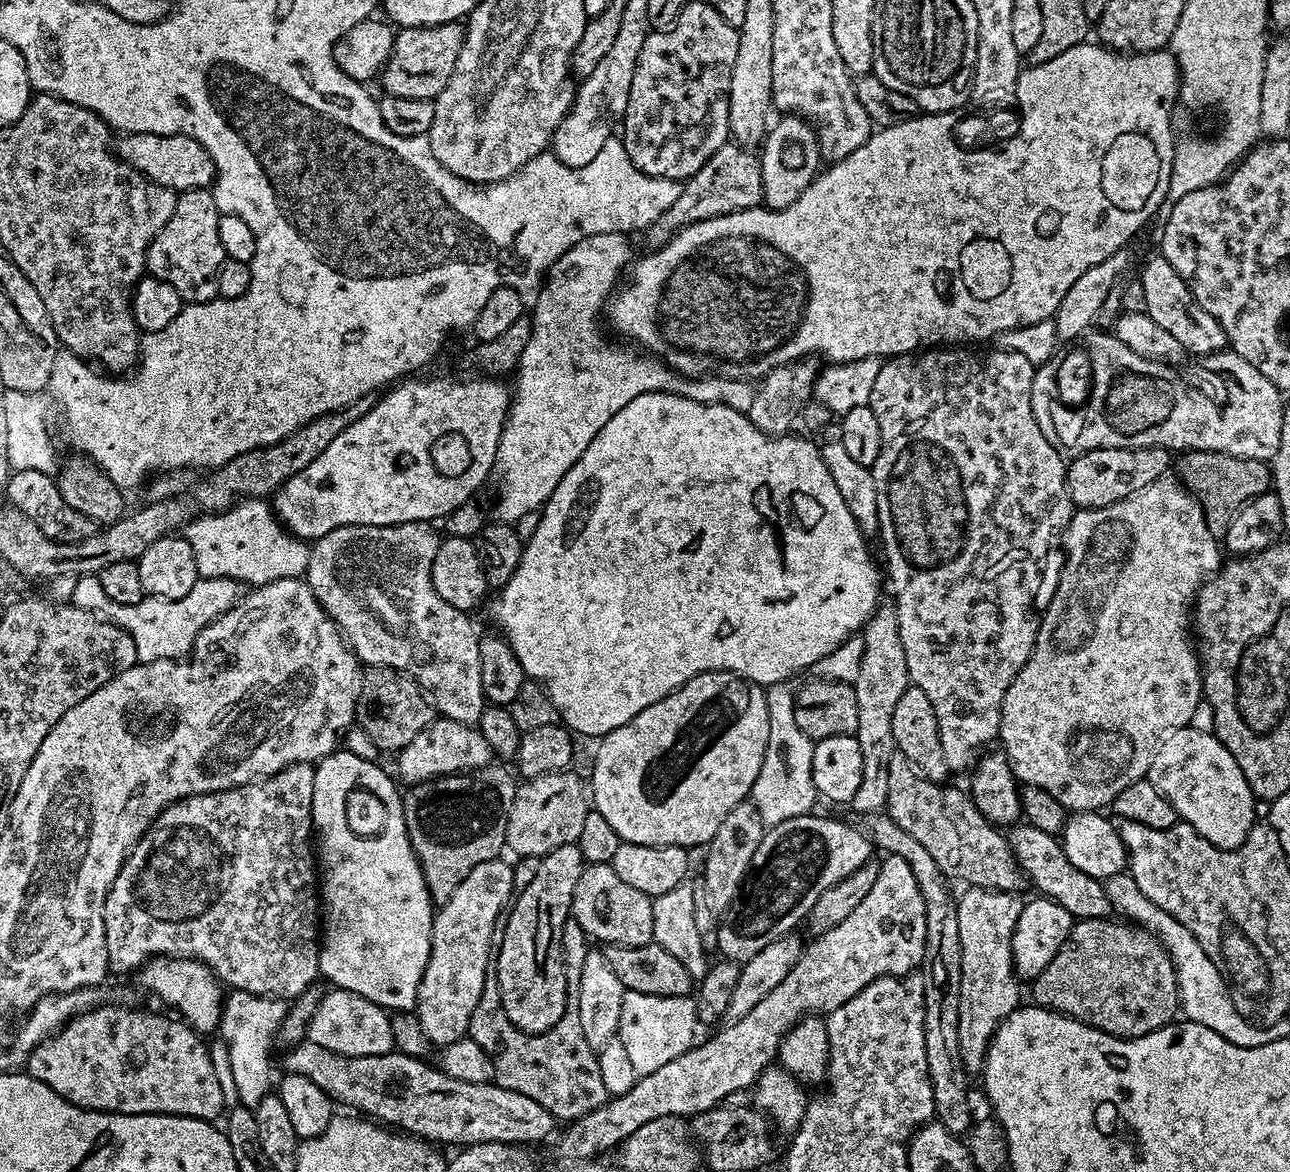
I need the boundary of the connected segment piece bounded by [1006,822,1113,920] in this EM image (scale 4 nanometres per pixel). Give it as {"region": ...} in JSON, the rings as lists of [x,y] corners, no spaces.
{"region":[[[1027,822],[1017,823],[1006,837],[1014,858],[1020,863],[1020,869],[1030,884],[1040,891],[1037,893],[1041,897],[1058,902],[1058,906],[1066,906],[1066,910],[1070,910],[1070,914],[1076,920],[1108,918],[1113,915],[1110,898],[1106,898],[1104,881],[1095,880],[1089,874],[1078,870],[1064,853],[1061,841],[1057,837],[1045,834]]]}

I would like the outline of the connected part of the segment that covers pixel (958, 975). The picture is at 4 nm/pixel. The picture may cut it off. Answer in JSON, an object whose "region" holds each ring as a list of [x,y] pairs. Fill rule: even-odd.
{"region":[[[887,811],[863,813],[862,831],[881,853],[902,858],[914,870],[914,882],[918,882],[918,890],[922,894],[922,902],[926,902],[926,950],[922,971],[922,994],[924,995],[924,1033],[926,1034],[926,1066],[930,1070],[930,1086],[934,1090],[936,1103],[935,1119],[946,1130],[955,1134],[967,1133],[974,1123],[972,1104],[968,1101],[968,1083],[970,1077],[964,1069],[960,1043],[958,1042],[958,1006],[962,998],[962,938],[958,938],[958,910],[956,909],[957,897],[952,896],[953,885],[946,874],[938,870],[938,862],[926,851],[926,846],[918,842],[911,834],[906,834],[894,818],[888,816]]]}

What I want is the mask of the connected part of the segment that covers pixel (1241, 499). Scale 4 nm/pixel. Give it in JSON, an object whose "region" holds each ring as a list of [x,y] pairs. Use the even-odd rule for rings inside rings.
{"region":[[[1187,451],[1175,461],[1174,472],[1189,494],[1202,506],[1210,534],[1222,538],[1230,530],[1234,514],[1247,500],[1272,488],[1272,470],[1265,461],[1231,456],[1225,452]]]}

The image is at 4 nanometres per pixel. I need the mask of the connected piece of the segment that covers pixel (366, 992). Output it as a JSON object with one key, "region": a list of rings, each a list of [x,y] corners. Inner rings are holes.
{"region":[[[337,750],[325,756],[323,760],[315,765],[316,773],[314,774],[314,798],[312,799],[312,826],[314,829],[315,839],[318,841],[318,864],[322,869],[322,879],[318,884],[318,892],[322,897],[322,943],[320,946],[320,976],[323,979],[329,980],[329,985],[332,988],[341,988],[342,990],[350,990],[354,994],[358,994],[362,998],[366,998],[370,1002],[374,1002],[379,1008],[387,1010],[389,1013],[395,1014],[397,1012],[411,1012],[416,1006],[416,995],[418,994],[418,986],[422,982],[422,974],[428,965],[430,959],[430,942],[432,941],[432,917],[434,915],[434,905],[432,903],[432,895],[428,893],[428,883],[426,882],[418,858],[414,854],[414,850],[410,846],[410,838],[406,830],[406,822],[404,821],[404,802],[402,799],[401,789],[396,789],[397,781],[387,776],[386,773],[380,769],[381,765],[375,760],[367,760],[366,758],[358,758],[358,754],[349,752],[347,750]]]}

